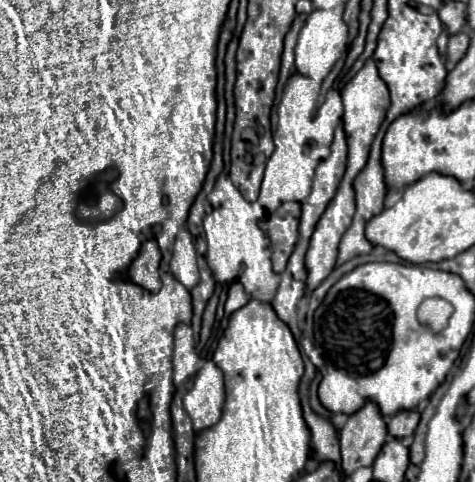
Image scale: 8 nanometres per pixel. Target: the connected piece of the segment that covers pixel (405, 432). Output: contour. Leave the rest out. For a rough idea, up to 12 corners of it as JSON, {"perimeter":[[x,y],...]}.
{"perimeter":[[404,410],[386,418],[392,438],[412,436],[418,410]]}

